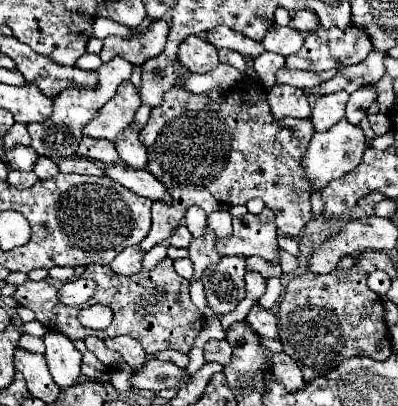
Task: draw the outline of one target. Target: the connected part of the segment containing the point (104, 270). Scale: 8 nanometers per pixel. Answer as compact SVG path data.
M164 257L154 269L142 269L136 275L118 275L108 265L98 265L94 271L94 279L98 281L94 303L108 305L114 311L114 319L110 327L104 329L104 337L132 335L142 343L148 355L164 349L190 353L204 317L190 301L190 281L176 273L170 257Z

